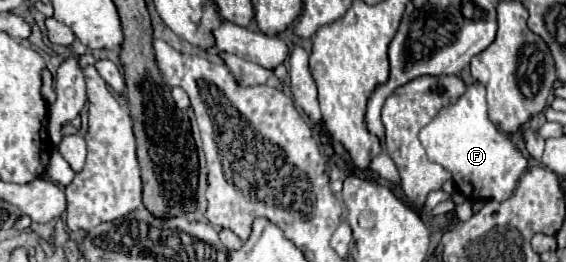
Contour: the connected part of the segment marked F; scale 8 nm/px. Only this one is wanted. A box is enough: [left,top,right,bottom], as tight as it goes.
[420,82,528,202]

